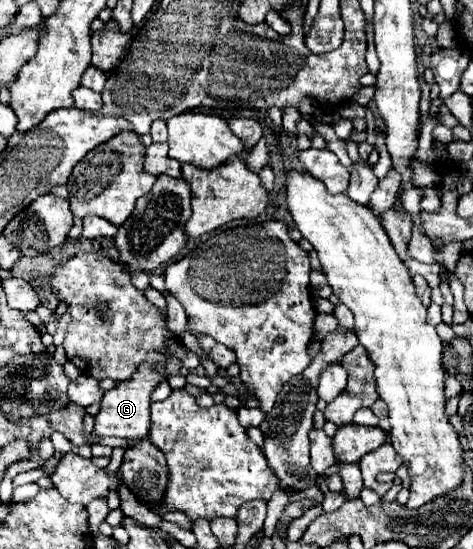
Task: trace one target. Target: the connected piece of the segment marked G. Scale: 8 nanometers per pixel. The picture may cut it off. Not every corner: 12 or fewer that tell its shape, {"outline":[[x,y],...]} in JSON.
{"outline":[[153,368],[105,392],[95,434],[149,436]]}

